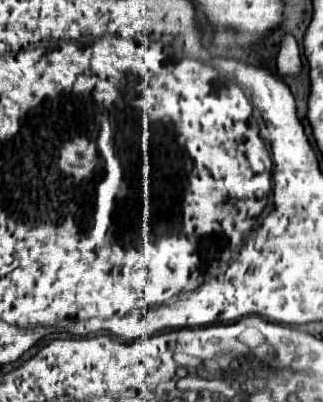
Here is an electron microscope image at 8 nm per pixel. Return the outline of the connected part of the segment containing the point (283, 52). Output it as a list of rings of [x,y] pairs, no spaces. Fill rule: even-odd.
[[[284,33],[280,39],[278,73],[280,75],[298,75],[300,73],[300,49],[298,49],[296,39],[288,33]]]

